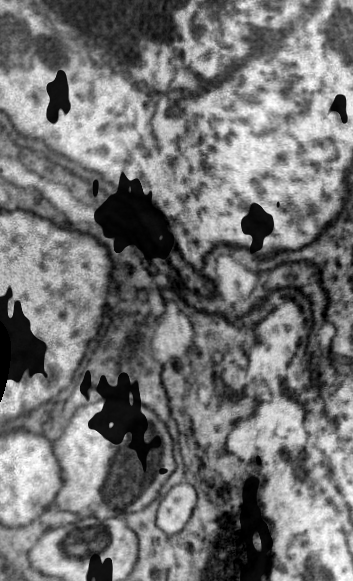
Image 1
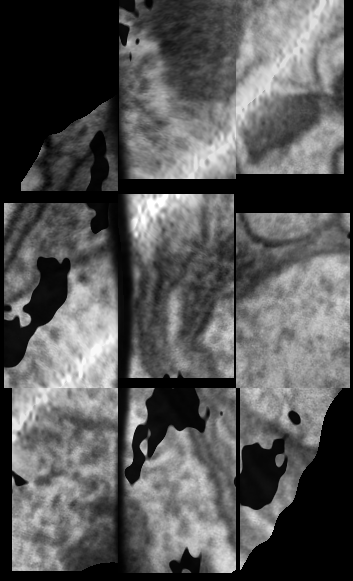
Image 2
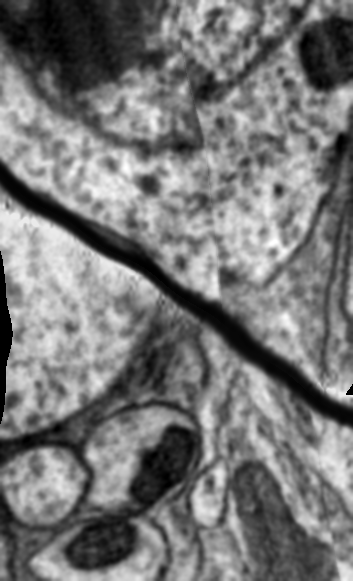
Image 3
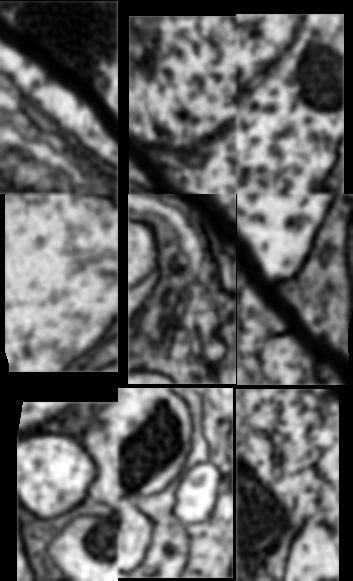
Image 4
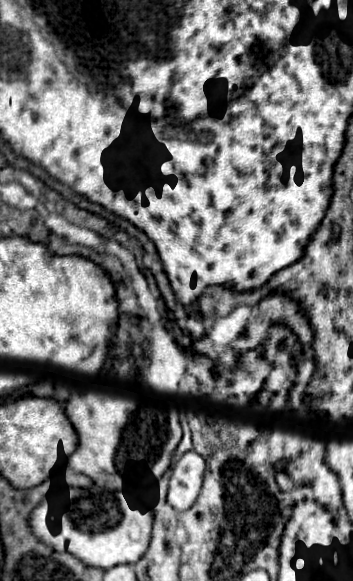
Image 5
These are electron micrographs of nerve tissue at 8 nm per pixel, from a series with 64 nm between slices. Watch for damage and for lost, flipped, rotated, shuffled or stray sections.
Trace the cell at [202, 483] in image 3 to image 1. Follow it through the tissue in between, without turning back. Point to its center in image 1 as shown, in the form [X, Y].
[175, 512]

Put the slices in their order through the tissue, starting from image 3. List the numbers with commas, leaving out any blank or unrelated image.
3, 2, 4, 5, 1

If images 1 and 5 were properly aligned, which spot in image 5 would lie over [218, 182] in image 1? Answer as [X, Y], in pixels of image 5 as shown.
[213, 211]

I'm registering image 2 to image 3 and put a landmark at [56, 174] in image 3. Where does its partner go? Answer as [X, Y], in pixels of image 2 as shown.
[176, 466]

